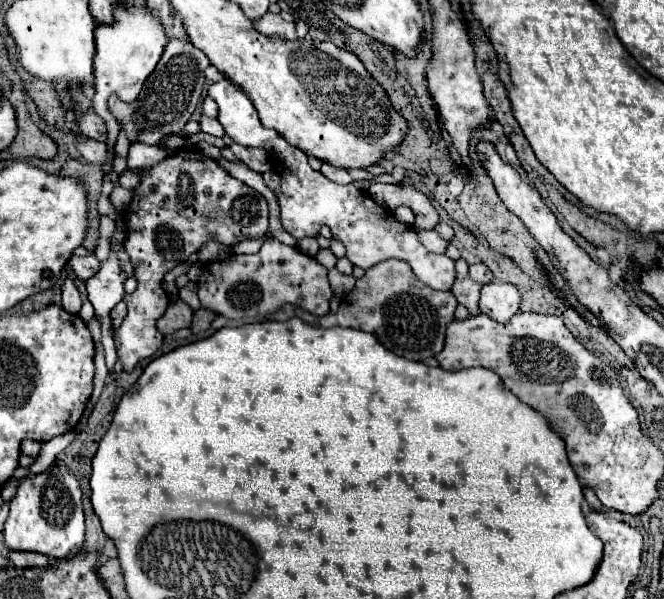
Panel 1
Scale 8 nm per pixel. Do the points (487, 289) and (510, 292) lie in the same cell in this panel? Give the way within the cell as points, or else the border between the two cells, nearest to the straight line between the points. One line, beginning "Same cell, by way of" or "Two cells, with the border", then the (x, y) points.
Same cell, by way of (498, 290)

